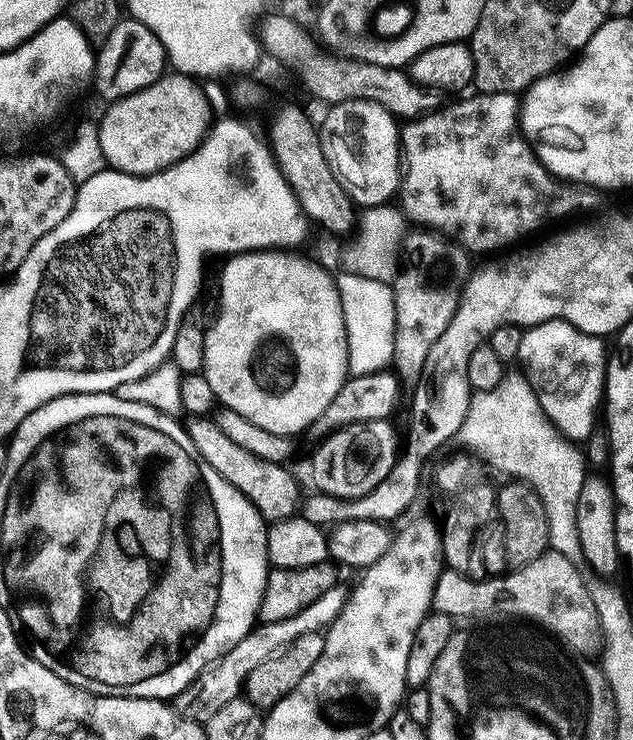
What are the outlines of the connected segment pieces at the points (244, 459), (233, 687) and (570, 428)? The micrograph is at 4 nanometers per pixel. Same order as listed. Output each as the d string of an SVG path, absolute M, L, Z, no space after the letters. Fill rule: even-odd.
M188 416L186 420L190 442L198 449L198 454L206 458L210 466L214 466L216 475L229 489L246 494L249 505L255 508L265 521L288 520L297 515L296 503L300 500L300 488L296 480L287 472L284 464L266 462L254 454L242 450L231 438L226 438L222 430L218 430L215 419L208 416Z
M305 608L298 614L290 618L282 618L278 622L260 622L256 627L249 630L246 638L238 642L226 654L222 654L213 664L207 664L201 672L182 690L177 696L172 697L170 704L175 709L177 715L184 717L185 720L195 720L205 722L212 715L217 714L226 702L237 699L241 695L242 689L247 683L248 676L257 666L262 666L270 657L284 651L288 645L297 640L302 634L310 634L312 628L306 628L302 624L304 620Z
M547 320L541 324L533 324L531 328L527 329L522 338L522 346L518 346L518 364L521 364L519 367L522 369L523 375L528 377L530 386L536 392L536 397L542 406L542 410L548 415L548 421L552 423L563 436L567 436L568 439L573 442L581 442L580 440L586 439L587 436L591 434L592 427L596 424L596 407L598 407L599 404L601 407L602 397L606 392L606 352L604 356L604 344L605 341L601 339L601 337L586 334L582 330L578 330L574 327L570 322L566 322L565 320Z

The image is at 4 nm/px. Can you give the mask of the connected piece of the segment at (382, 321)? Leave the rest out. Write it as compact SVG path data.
M341 271L335 277L336 289L342 302L342 314L348 339L348 371L352 376L372 375L385 371L392 364L396 311L389 285Z

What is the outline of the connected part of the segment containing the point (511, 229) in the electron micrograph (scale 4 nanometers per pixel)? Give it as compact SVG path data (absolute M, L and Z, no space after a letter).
M517 93L472 94L469 100L460 100L449 108L442 108L425 112L403 125L400 134L402 175L398 189L399 207L411 223L413 220L421 229L451 238L469 253L492 254L503 244L515 245L519 236L534 231L536 223L543 218L554 185L553 177L545 171L518 131Z

